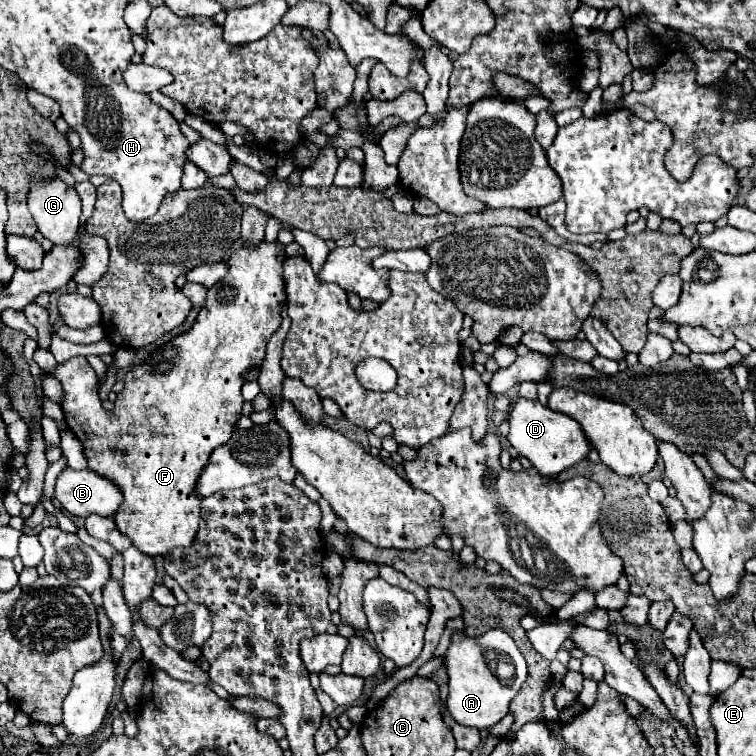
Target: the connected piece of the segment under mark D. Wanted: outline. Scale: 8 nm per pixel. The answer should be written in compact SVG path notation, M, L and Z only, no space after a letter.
M517 398L513 402L509 426L511 428L509 428L507 440L511 442L511 446L545 476L557 476L559 472L575 466L577 462L585 460L593 448L587 436L581 432L583 428L573 418L567 418L561 412L541 406L539 400Z

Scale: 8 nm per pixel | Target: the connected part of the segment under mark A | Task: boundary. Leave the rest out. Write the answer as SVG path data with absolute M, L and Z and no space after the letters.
M489 630L479 638L467 638L455 632L445 654L449 674L447 710L455 722L473 728L491 728L507 712L513 696L527 678L527 664L513 638L503 630Z

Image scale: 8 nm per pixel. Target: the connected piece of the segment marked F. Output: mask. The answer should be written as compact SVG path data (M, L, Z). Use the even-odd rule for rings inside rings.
M261 242L257 248L245 248L241 246L239 250L235 250L229 258L229 272L223 280L219 280L215 286L209 288L207 292L207 300L205 304L201 306L199 314L197 314L197 320L195 324L175 336L173 340L165 342L163 346L159 346L155 352L149 354L147 360L135 364L127 376L125 376L125 388L119 392L117 400L115 400L115 408L113 410L105 410L101 406L101 400L98 396L98 378L91 368L87 358L85 356L79 356L79 358L71 358L69 362L65 364L57 364L55 370L51 372L51 376L55 376L55 380L61 382L61 388L63 388L63 404L61 404L61 410L65 414L65 422L67 426L75 432L75 436L83 442L83 448L85 448L85 456L87 456L87 462L89 462L89 468L99 472L101 476L107 476L123 490L123 504L119 506L117 514L115 514L115 522L117 522L117 528L133 540L133 546L139 548L141 552L145 554L151 554L151 556L157 556L157 554L167 554L171 548L175 546L189 546L195 538L195 532L197 532L197 526L199 526L199 512L201 512L201 500L199 496L195 496L195 480L199 480L199 472L203 472L203 468L207 466L207 460L211 456L211 452L219 446L219 444L227 444L227 440L231 440L233 436L233 430L239 422L239 418L243 416L241 414L241 408L243 408L243 396L241 396L241 386L245 384L245 376L253 370L253 368L259 368L259 364L263 362L265 358L265 346L267 346L267 340L271 338L271 334L279 328L281 324L281 302L285 300L285 284L283 284L283 264L285 256L283 256L283 248L279 248L279 244L275 242Z

